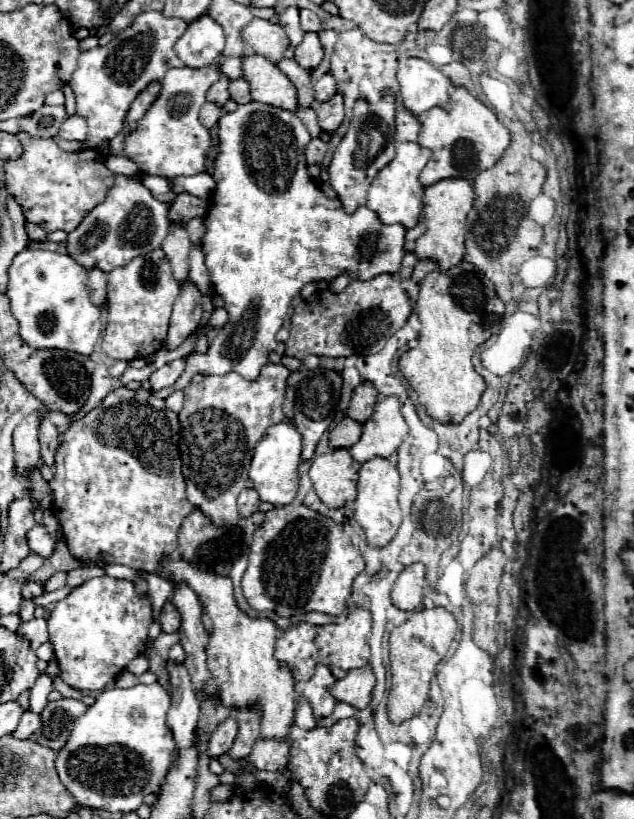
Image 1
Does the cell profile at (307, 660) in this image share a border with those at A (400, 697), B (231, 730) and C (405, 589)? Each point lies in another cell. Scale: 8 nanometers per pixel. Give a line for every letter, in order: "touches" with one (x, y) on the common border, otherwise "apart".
A: apart
B: apart
C: apart

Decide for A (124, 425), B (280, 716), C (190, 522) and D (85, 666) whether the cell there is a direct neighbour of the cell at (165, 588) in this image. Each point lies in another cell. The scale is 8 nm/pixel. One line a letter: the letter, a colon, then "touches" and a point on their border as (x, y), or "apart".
A: touches (146, 571)
B: touches (165, 579)
C: apart
D: touches (151, 606)

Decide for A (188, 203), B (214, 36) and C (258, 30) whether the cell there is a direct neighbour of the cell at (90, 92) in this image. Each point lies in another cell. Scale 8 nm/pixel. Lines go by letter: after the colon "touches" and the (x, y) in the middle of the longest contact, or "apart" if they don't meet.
A: apart
B: touches (175, 49)
C: apart

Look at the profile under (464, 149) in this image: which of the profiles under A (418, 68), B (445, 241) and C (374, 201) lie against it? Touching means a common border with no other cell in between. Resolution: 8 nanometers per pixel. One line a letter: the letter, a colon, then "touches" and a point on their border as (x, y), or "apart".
A: touches (439, 106)
B: touches (447, 178)
C: touches (425, 163)

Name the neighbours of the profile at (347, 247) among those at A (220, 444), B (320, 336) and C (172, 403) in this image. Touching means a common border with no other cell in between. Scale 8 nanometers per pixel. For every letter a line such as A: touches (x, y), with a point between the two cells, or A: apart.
A: touches (239, 374)
B: touches (373, 277)
C: touches (173, 391)

